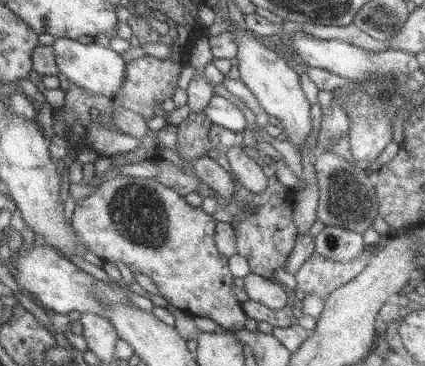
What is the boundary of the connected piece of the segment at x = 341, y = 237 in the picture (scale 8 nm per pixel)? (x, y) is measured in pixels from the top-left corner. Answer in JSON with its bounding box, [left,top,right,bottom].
[312,225,367,266]

